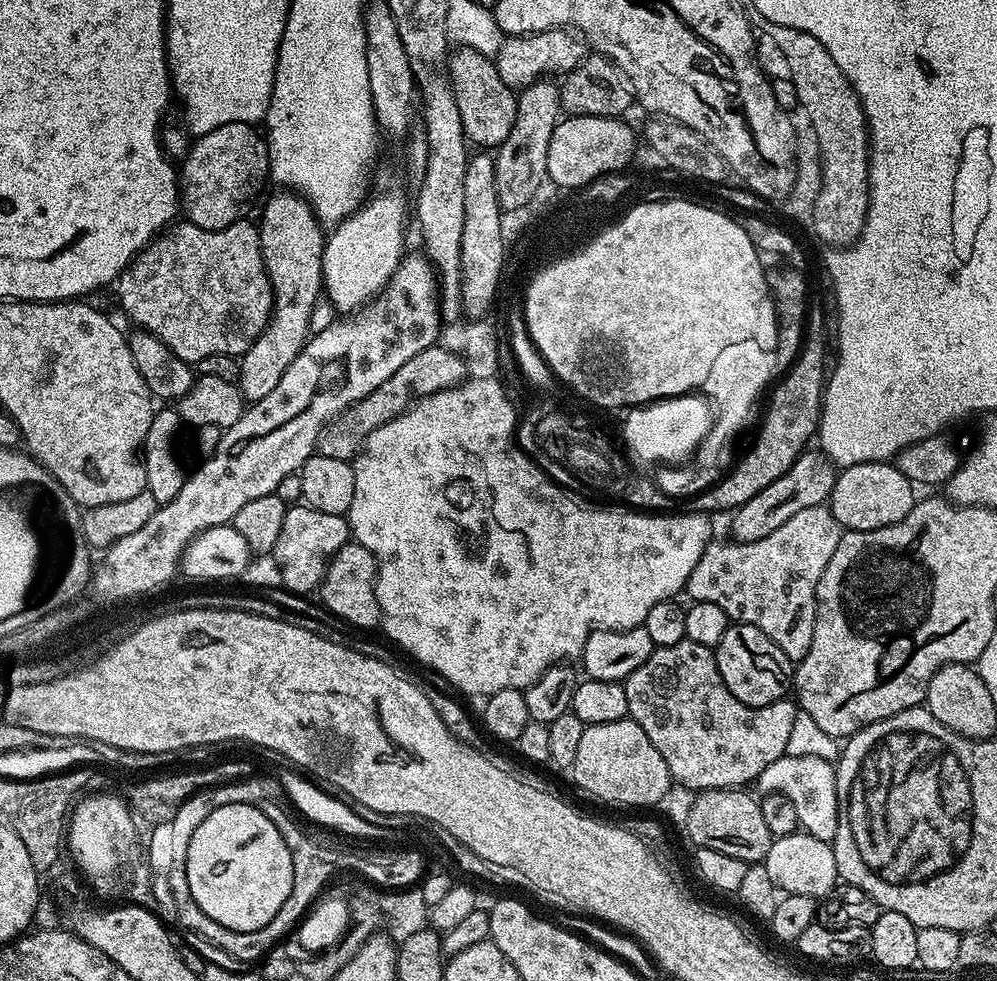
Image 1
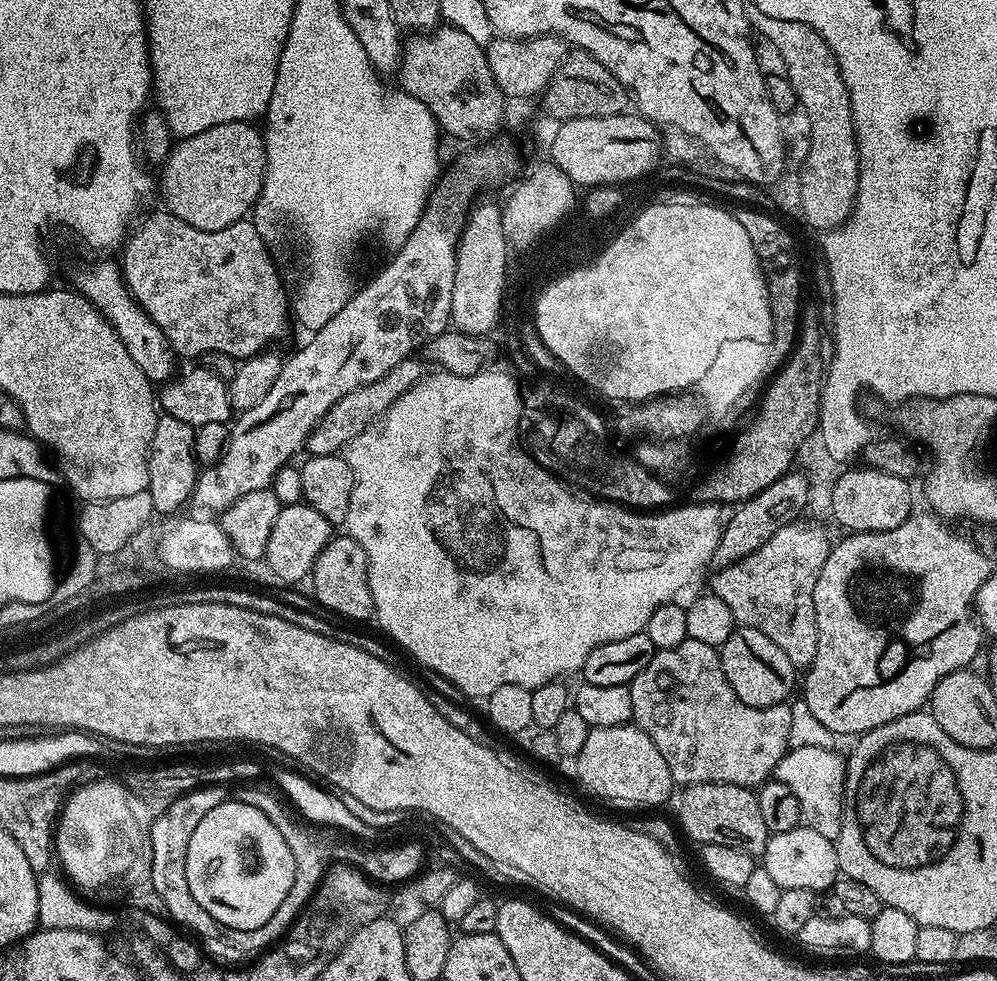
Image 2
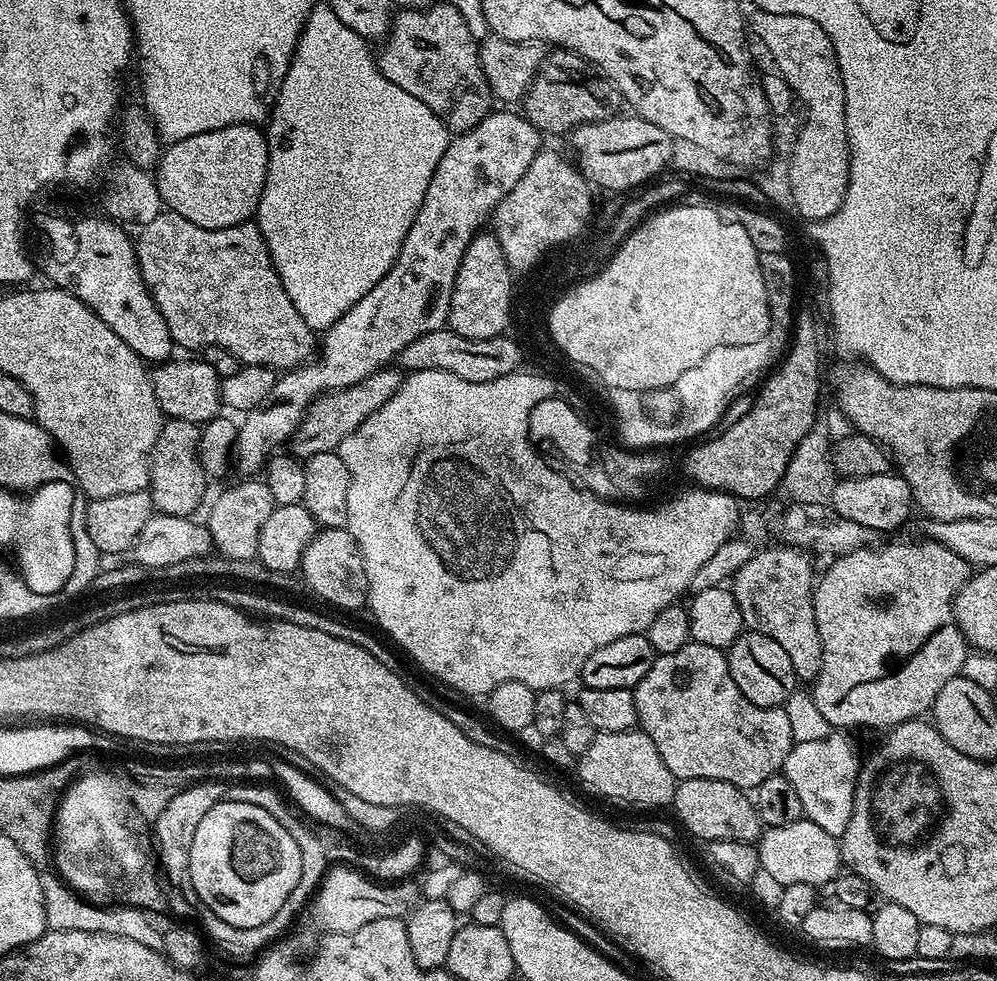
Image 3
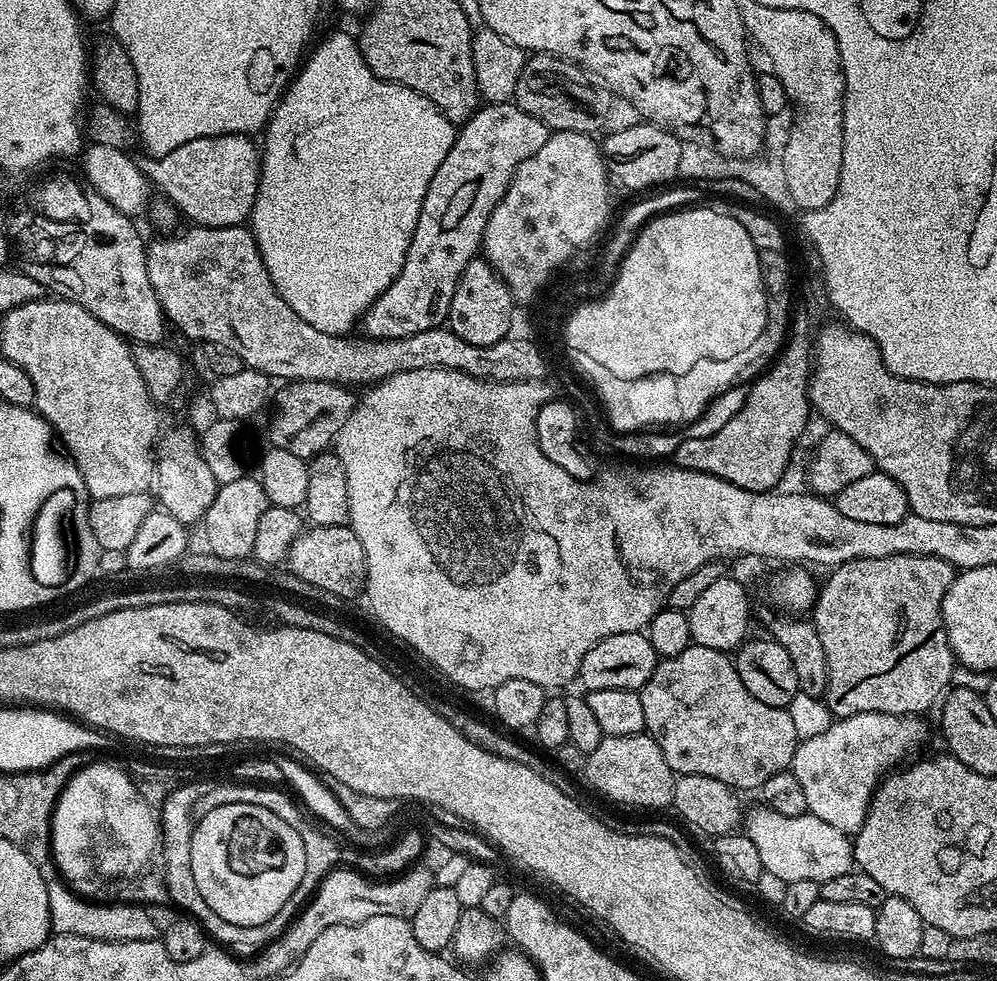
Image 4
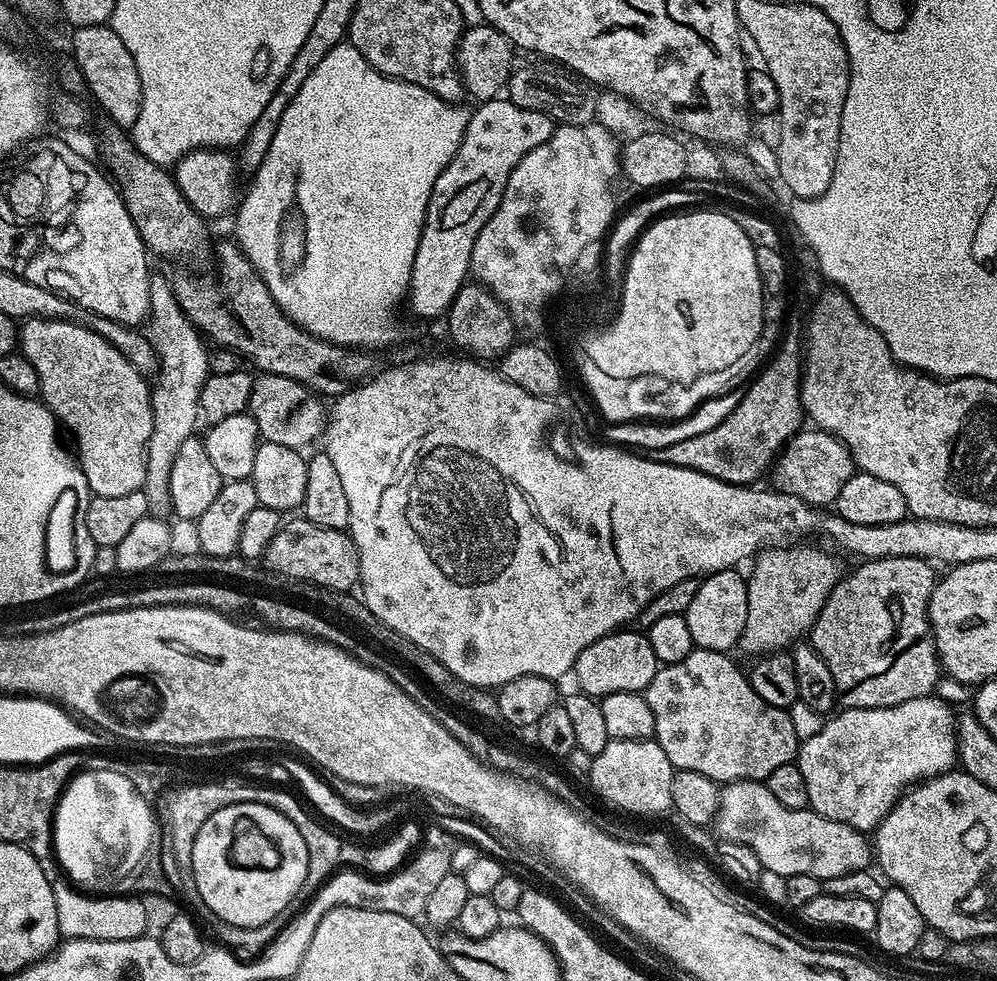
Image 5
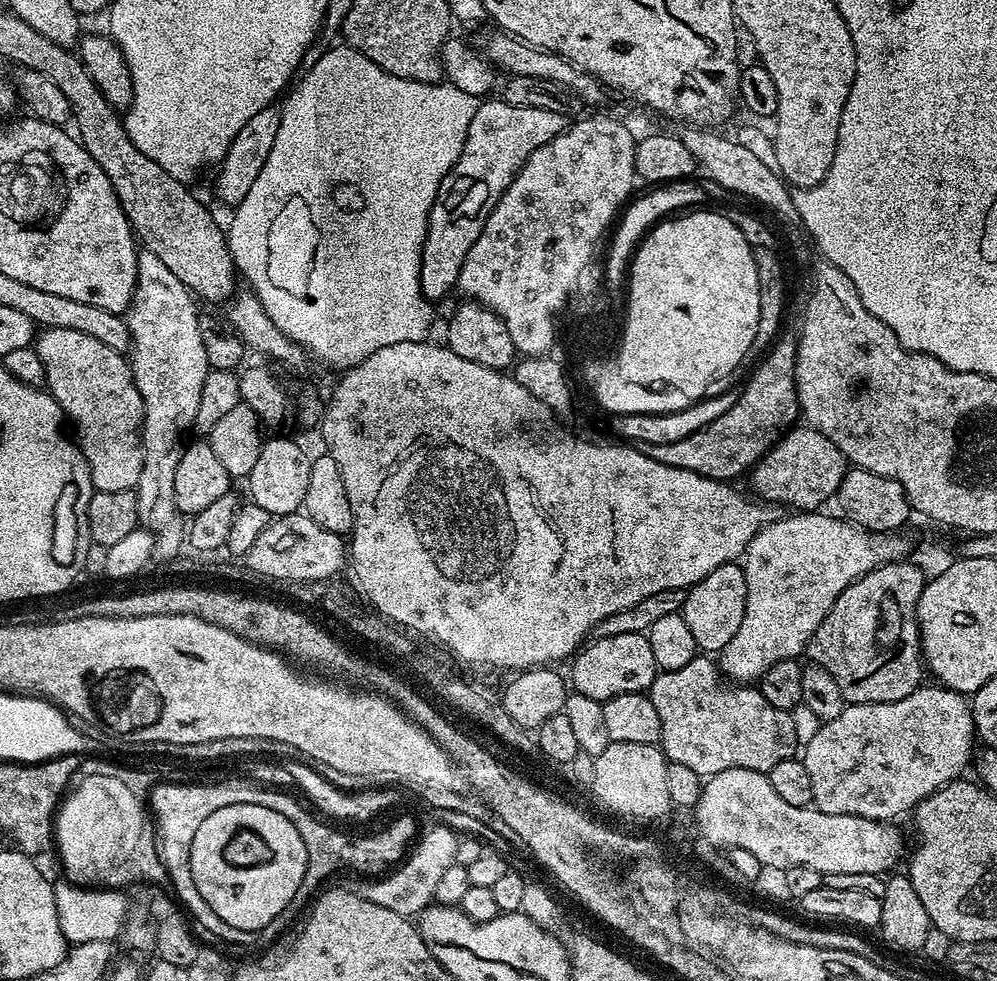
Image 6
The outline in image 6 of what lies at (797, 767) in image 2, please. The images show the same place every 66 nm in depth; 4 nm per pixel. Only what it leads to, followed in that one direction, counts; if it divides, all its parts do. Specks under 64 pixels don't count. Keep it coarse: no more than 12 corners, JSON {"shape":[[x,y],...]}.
{"shape":[[969,701],[849,704],[803,745],[812,804],[895,821],[969,767]]}

